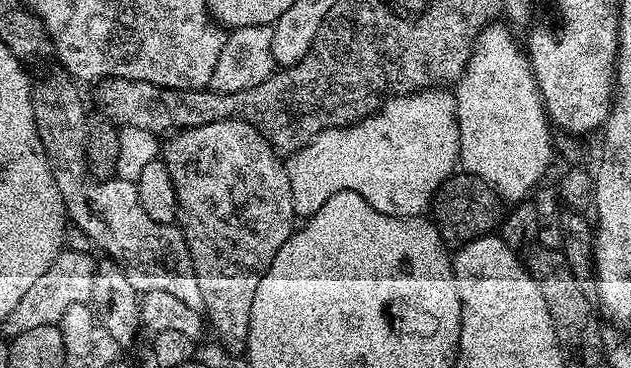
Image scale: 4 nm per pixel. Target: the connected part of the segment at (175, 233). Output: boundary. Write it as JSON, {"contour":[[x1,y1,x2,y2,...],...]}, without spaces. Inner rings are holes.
{"contour":[[63,70,55,71,33,87,32,102,38,137,46,150,54,182,64,199,67,219,71,223,73,220,82,235,89,236,106,255,113,256,120,263,119,271,137,293,162,290,174,294,174,298,186,302,186,306,203,309,194,262,179,226,154,222,154,218,142,210,133,181,119,178,97,180,90,175,84,155,89,113,84,112,80,92,76,89,79,88,77,81]]}

